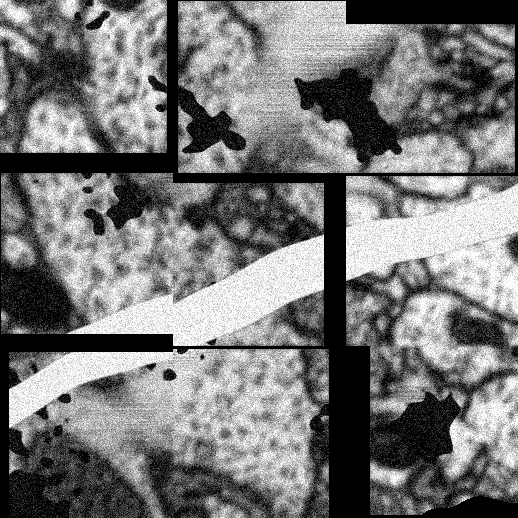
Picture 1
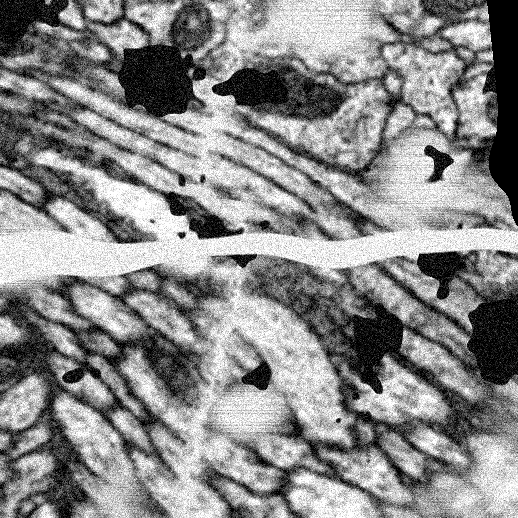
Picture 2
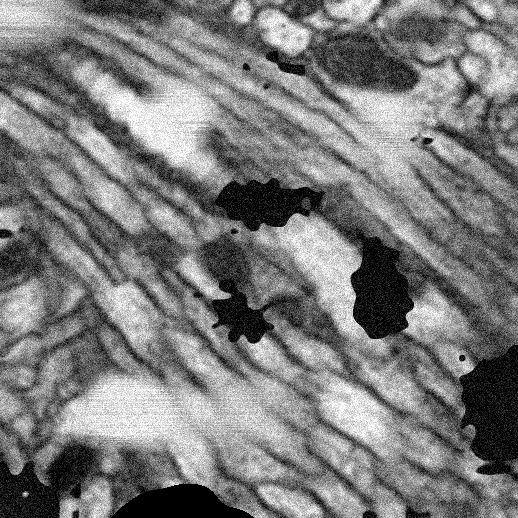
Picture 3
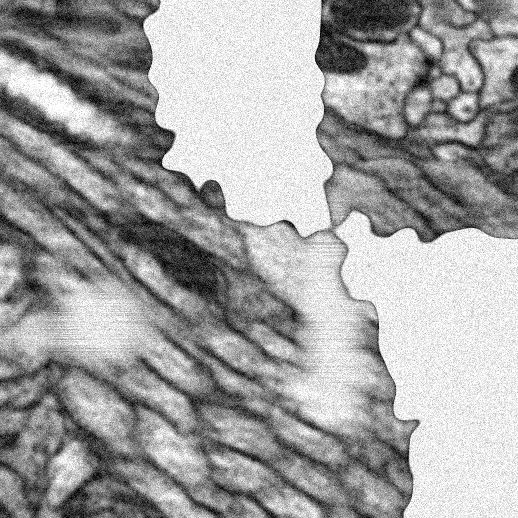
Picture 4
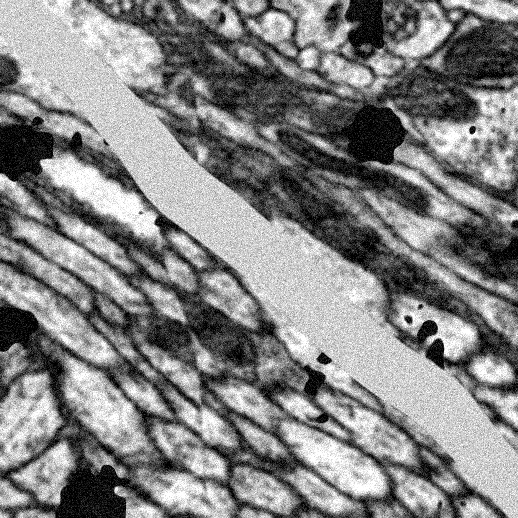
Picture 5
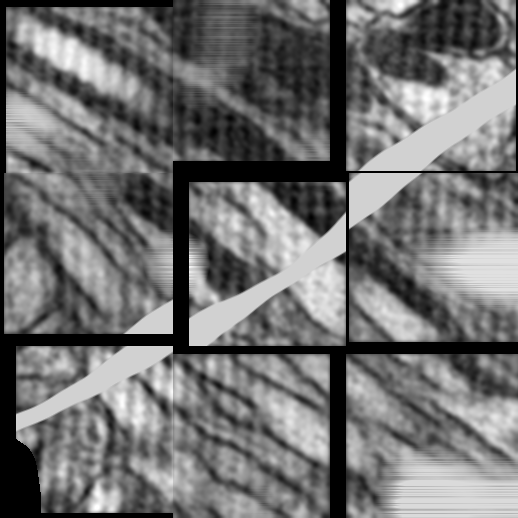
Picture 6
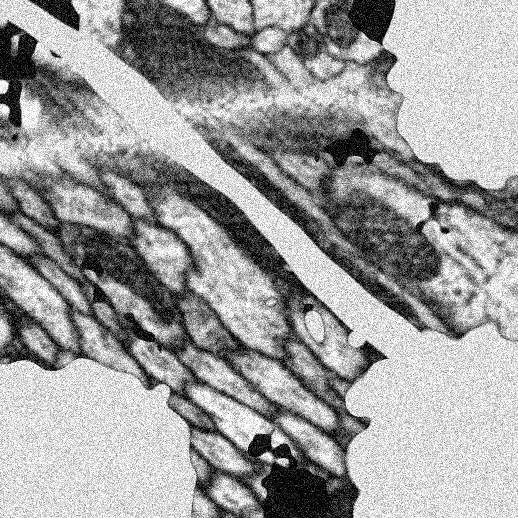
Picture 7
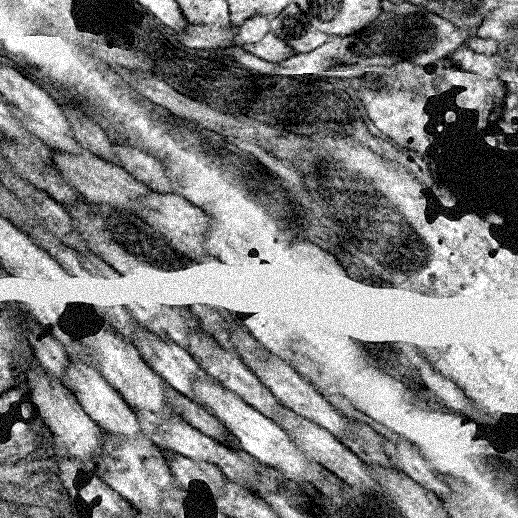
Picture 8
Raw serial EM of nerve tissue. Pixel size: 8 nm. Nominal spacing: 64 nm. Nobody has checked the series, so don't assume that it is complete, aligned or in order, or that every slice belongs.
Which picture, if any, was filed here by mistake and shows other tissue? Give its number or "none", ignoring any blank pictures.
1

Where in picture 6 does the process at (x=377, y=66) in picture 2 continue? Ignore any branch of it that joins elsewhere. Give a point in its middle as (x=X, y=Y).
(x=460, y=23)

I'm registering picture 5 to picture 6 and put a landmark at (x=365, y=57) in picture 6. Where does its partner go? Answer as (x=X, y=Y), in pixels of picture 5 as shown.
(x=396, y=104)

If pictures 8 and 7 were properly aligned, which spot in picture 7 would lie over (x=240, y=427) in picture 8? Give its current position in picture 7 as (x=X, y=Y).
(x=213, y=412)

